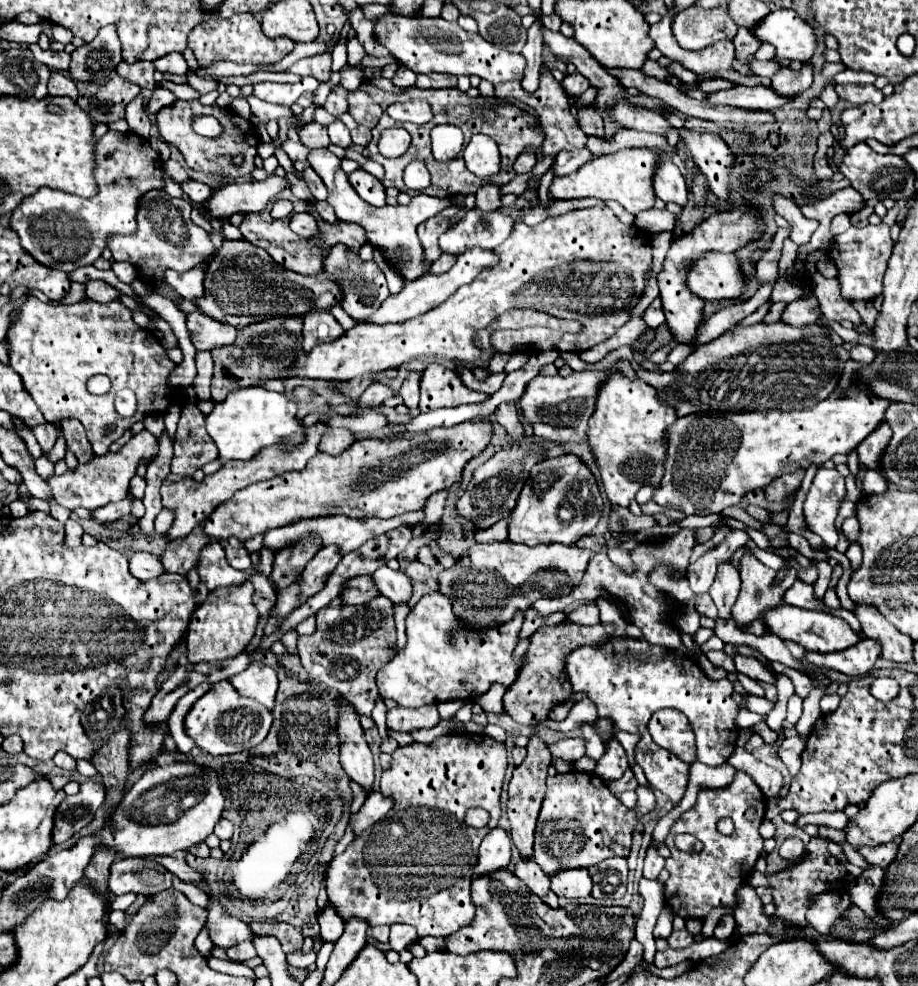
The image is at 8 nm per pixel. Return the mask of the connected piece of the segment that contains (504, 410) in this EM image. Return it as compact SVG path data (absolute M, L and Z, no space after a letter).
M501 403L495 409L495 421L507 431L507 437L511 441L519 441L525 435L523 425L519 421L519 415L515 411L515 403Z

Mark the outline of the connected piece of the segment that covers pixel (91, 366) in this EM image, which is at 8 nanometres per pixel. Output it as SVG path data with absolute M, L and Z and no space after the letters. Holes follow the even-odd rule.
M27 295L7 329L7 343L9 365L21 375L27 393L45 419L79 419L97 455L107 453L109 445L117 441L133 421L153 411L167 411L171 399L177 395L167 389L167 375L175 363L167 359L159 339L131 319L131 311L119 299L109 303L85 299L73 305L47 305ZM97 373L105 373L111 379L111 389L105 395L91 395L85 387L87 379ZM119 389L133 389L137 395L137 413L131 419L115 411L113 401ZM105 425L115 425L115 429L107 433Z

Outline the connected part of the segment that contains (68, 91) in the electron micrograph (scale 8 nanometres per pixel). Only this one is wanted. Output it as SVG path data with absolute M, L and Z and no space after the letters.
M53 73L49 79L49 95L67 95L75 101L77 99L77 87L71 79L63 77L61 73Z

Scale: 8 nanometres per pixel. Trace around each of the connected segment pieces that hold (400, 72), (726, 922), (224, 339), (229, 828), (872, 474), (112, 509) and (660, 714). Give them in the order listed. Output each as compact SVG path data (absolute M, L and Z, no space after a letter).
M401 65L392 78L392 81L394 85L397 85L397 87L412 87L416 82L416 74L407 67Z
M727 915L715 927L715 937L723 941L723 939L729 939L733 935L733 931L735 931L735 919L733 919L733 915Z
M199 311L187 315L187 329L197 351L209 351L219 345L229 345L235 341L237 335L235 327L219 323Z
M221 819L217 825L215 825L215 835L219 839L231 839L233 835L233 823L227 821L227 819Z
M869 469L867 471L867 475L865 475L865 479L863 479L863 489L865 489L865 493L885 493L887 491L887 481L881 477L881 473L879 471L873 471L873 469Z
M127 495L123 501L119 501L119 503L111 503L111 505L105 505L105 507L101 507L101 509L95 509L93 511L93 517L97 519L97 521L101 521L101 523L107 523L107 521L117 521L117 519L121 519L121 517L125 517L125 515L129 515L131 513L131 505L133 505L133 495Z
M661 709L651 717L651 737L657 745L679 755L685 763L695 761L695 737L691 725L677 709Z

